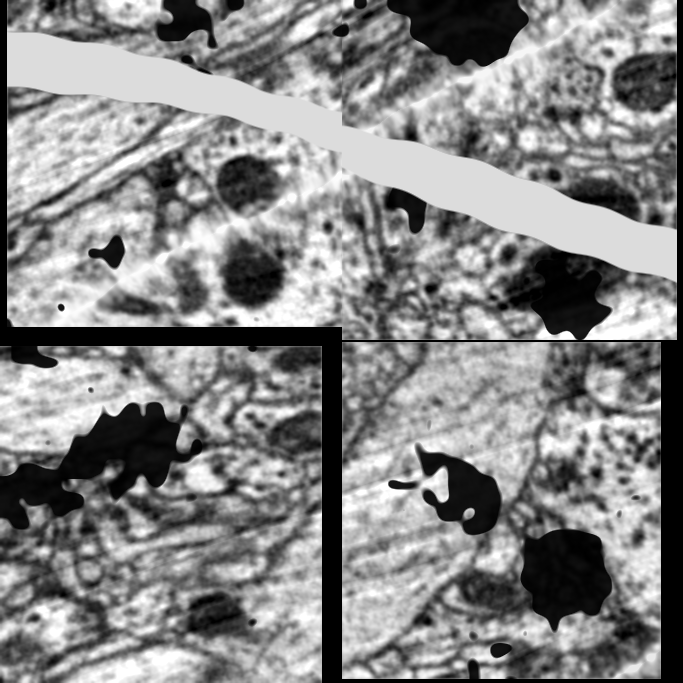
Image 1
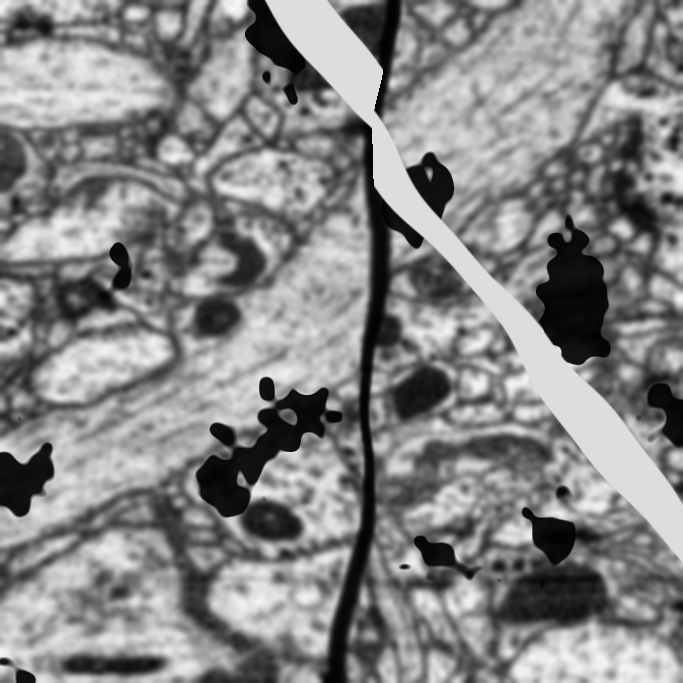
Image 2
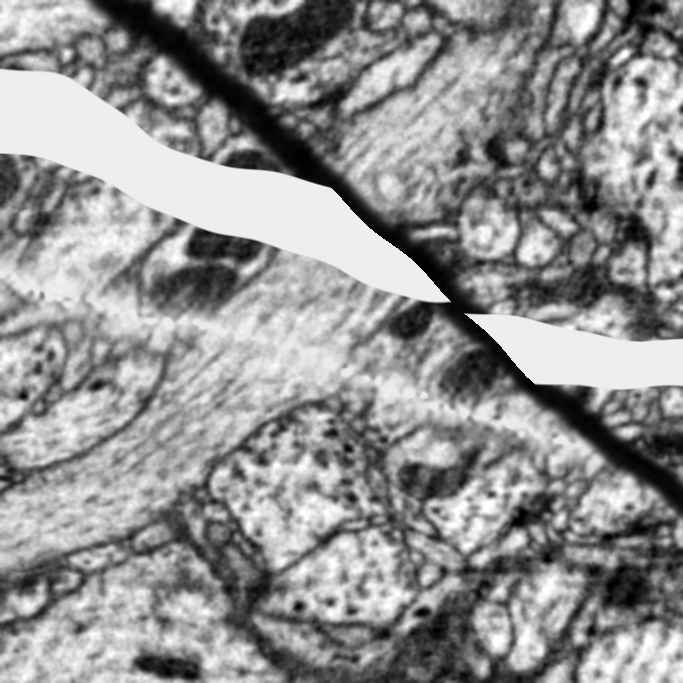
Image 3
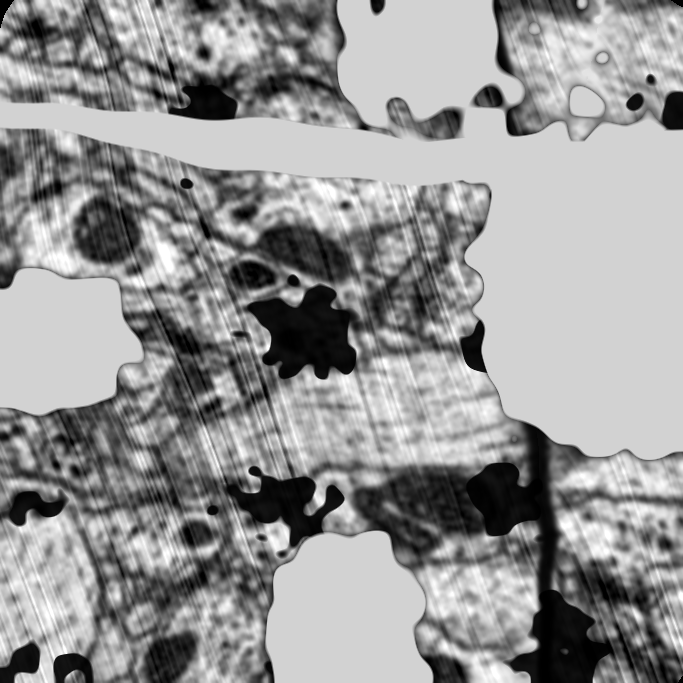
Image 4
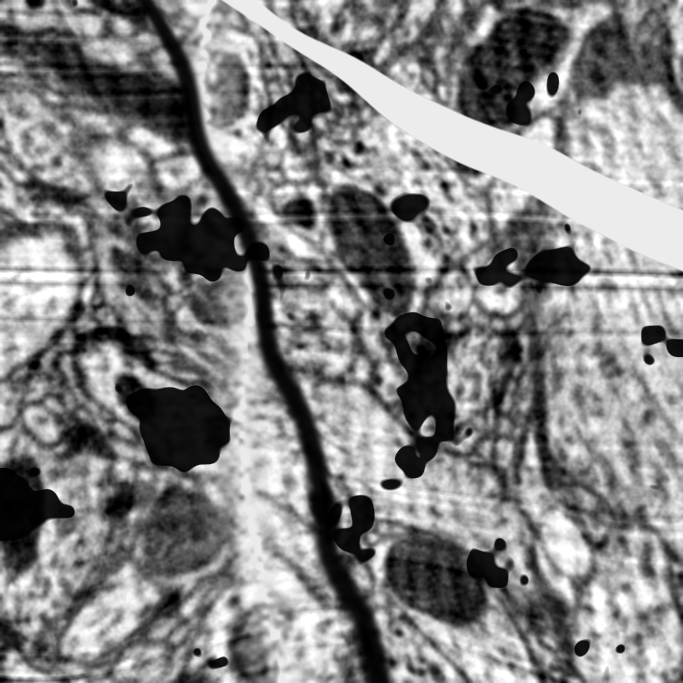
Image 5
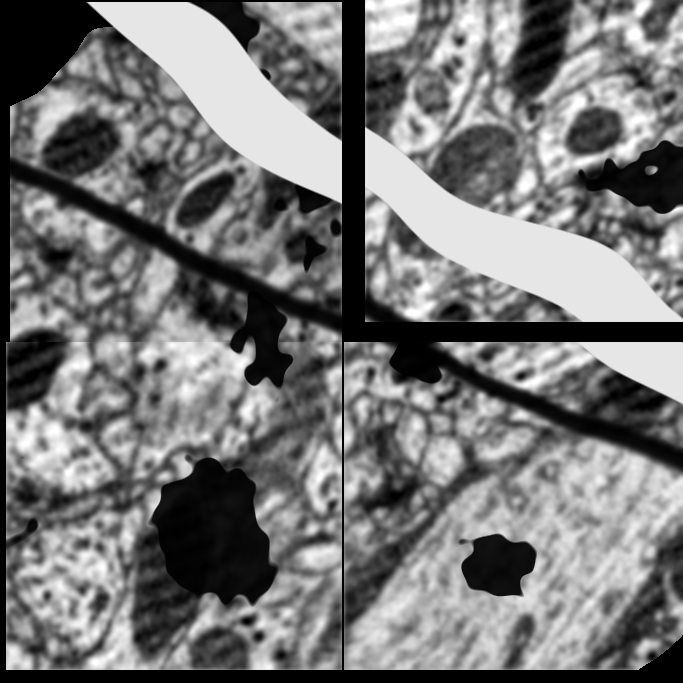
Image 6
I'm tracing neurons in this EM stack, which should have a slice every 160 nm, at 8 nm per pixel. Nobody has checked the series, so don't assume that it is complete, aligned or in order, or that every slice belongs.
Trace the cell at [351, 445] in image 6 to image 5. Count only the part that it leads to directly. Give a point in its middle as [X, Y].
[390, 384]

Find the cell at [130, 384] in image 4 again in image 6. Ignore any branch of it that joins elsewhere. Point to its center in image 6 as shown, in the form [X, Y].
[372, 229]

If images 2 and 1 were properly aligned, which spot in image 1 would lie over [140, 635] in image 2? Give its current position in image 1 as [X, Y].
[163, 281]

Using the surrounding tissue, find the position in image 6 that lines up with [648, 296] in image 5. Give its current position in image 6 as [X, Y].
[526, 620]

